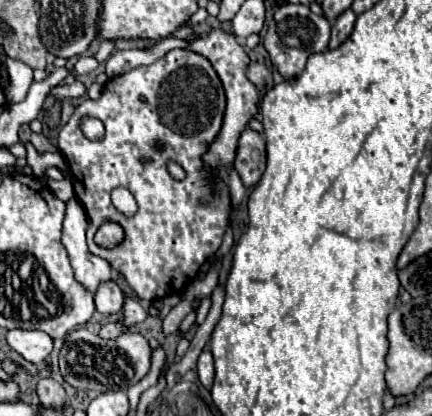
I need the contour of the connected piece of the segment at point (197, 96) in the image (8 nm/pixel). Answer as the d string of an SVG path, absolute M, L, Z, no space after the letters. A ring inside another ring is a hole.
M172 49L152 65L142 65L124 75L108 79L100 99L96 101L84 99L74 109L70 121L60 129L58 149L70 167L74 195L82 203L88 217L88 233L86 233L88 249L92 255L106 259L110 267L116 269L126 279L130 289L140 299L154 303L166 295L182 293L188 287L188 283L196 279L204 261L210 255L214 255L222 243L224 231L230 223L230 215L236 211L236 207L232 207L228 185L220 179L218 171L210 171L204 165L202 155L208 151L210 143L216 141L220 133L224 109L226 109L224 87L210 61L190 49ZM140 95L144 95L148 101L142 103ZM86 115L98 117L106 125L106 135L102 141L88 141L82 135L78 125L80 119ZM166 161L176 161L178 165L182 165L186 171L186 179L184 181L172 179L166 171ZM120 185L128 187L134 193L134 199L138 203L136 215L128 217L112 205L110 191ZM106 219L122 223L126 231L124 243L114 249L102 249L94 243L94 233Z

